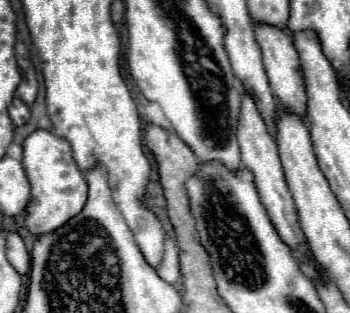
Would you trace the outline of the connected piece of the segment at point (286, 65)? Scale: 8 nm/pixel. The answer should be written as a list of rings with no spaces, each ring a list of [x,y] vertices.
[[[253,23],[253,31],[255,31],[255,39],[263,51],[263,65],[269,77],[269,85],[275,93],[275,99],[285,105],[289,111],[305,117],[305,85],[303,85],[303,75],[301,75],[301,67],[299,67],[299,57],[297,51],[291,43],[289,33],[283,33],[283,29],[275,27],[275,25],[267,25],[267,23]]]

